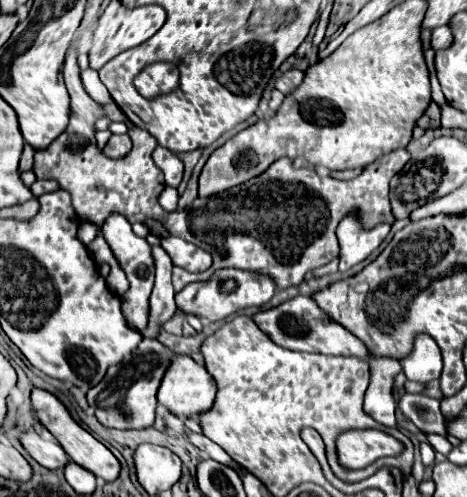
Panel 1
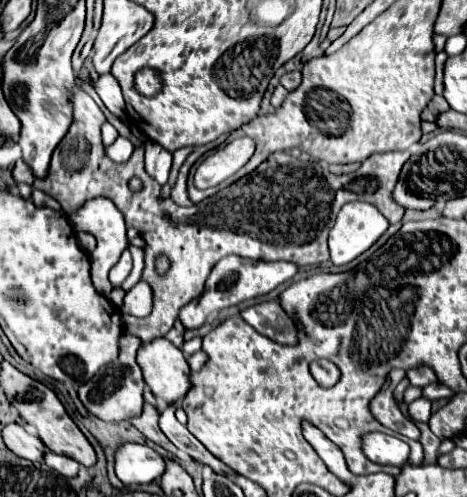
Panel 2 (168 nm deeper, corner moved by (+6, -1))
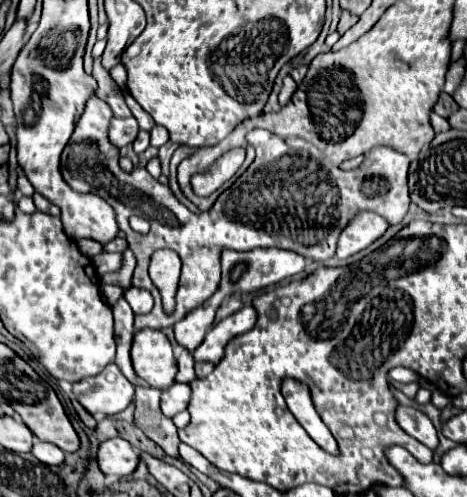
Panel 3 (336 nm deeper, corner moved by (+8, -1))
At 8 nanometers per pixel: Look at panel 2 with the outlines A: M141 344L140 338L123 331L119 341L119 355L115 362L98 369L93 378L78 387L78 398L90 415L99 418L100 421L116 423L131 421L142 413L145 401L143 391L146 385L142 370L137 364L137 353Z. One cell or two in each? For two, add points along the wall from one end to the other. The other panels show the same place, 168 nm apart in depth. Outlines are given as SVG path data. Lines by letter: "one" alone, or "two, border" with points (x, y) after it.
A: one

